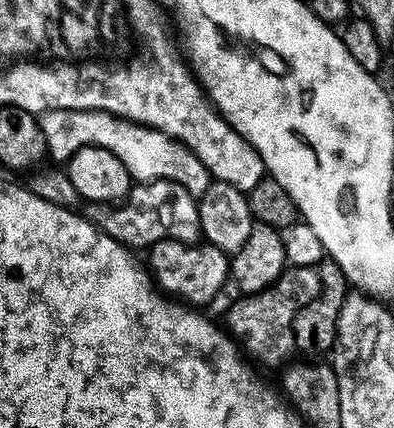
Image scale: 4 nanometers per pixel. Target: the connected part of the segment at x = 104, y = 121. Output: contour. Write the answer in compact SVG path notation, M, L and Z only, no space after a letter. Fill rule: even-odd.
M51 110L39 116L47 156L53 162L67 162L83 146L99 146L111 150L123 166L127 166L134 181L170 180L179 182L189 193L199 198L209 189L211 177L209 168L189 149L173 136L157 128L148 128L145 124L136 124L124 120L121 116L112 116L110 112L92 112L91 110Z

